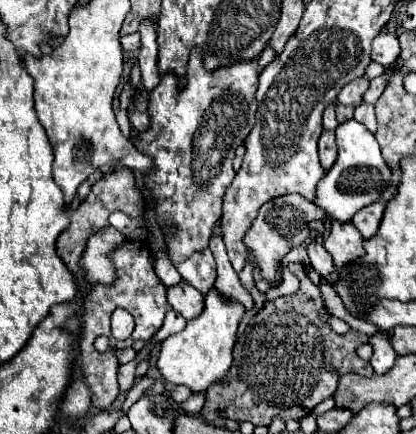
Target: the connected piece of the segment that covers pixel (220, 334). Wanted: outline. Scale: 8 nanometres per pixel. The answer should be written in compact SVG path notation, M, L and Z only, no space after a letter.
M212 289L206 295L206 307L202 315L188 321L184 331L170 335L160 345L160 357L156 365L162 377L172 385L186 385L192 393L204 393L212 383L222 383L232 367L232 347L244 311L246 309L240 303L226 303L226 299Z

